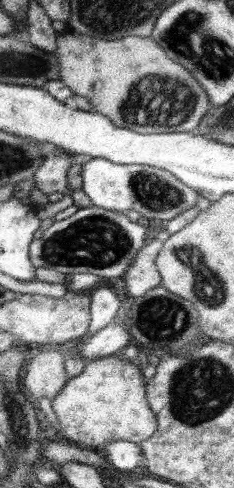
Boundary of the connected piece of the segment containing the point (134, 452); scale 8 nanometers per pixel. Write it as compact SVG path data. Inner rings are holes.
M115 440L98 449L104 460L117 470L131 472L143 465L143 454L137 443Z

